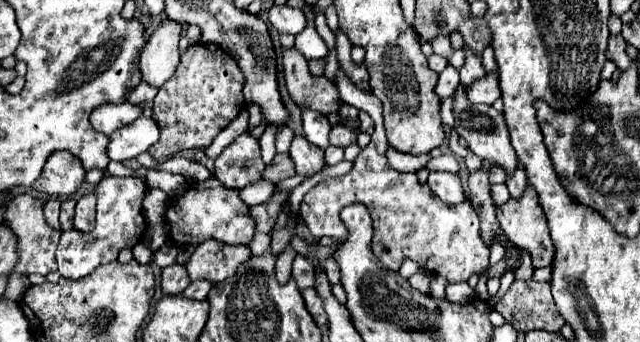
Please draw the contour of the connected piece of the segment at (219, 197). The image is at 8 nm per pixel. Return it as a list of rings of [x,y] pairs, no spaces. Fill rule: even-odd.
[[[209,177],[207,181],[193,181],[187,187],[187,195],[179,203],[169,203],[165,211],[165,221],[171,231],[171,241],[179,245],[199,245],[207,239],[217,239],[229,245],[247,245],[255,235],[255,219],[249,215],[249,207],[239,197],[239,189],[227,189],[219,179]]]

